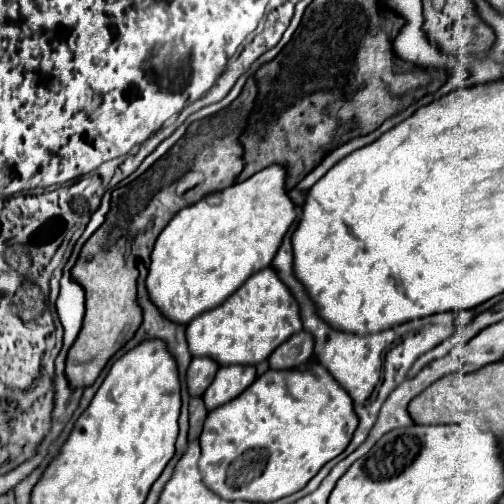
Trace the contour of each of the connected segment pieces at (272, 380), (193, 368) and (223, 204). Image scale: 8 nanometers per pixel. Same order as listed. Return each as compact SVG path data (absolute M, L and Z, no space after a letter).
M314 364L314 372L268 370L242 394L244 396L238 396L222 408L212 410L200 434L202 456L198 466L202 482L224 500L274 502L302 490L326 462L344 452L358 426L348 392L344 392L320 364Z
M194 358L192 364L188 366L186 372L186 384L188 384L188 394L192 398L202 396L204 390L210 386L210 382L214 380L218 372L218 364L214 360L208 358Z
M278 164L264 168L240 184L232 184L222 192L210 194L200 202L182 208L162 230L152 252L152 264L146 276L146 288L152 304L174 324L188 324L202 312L220 306L232 296L252 274L270 266L286 230L294 222L294 204L284 190L286 170Z

